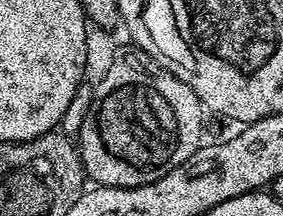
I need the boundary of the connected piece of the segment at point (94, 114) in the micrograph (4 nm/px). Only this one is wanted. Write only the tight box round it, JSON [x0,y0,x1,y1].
[79,48,203,186]

